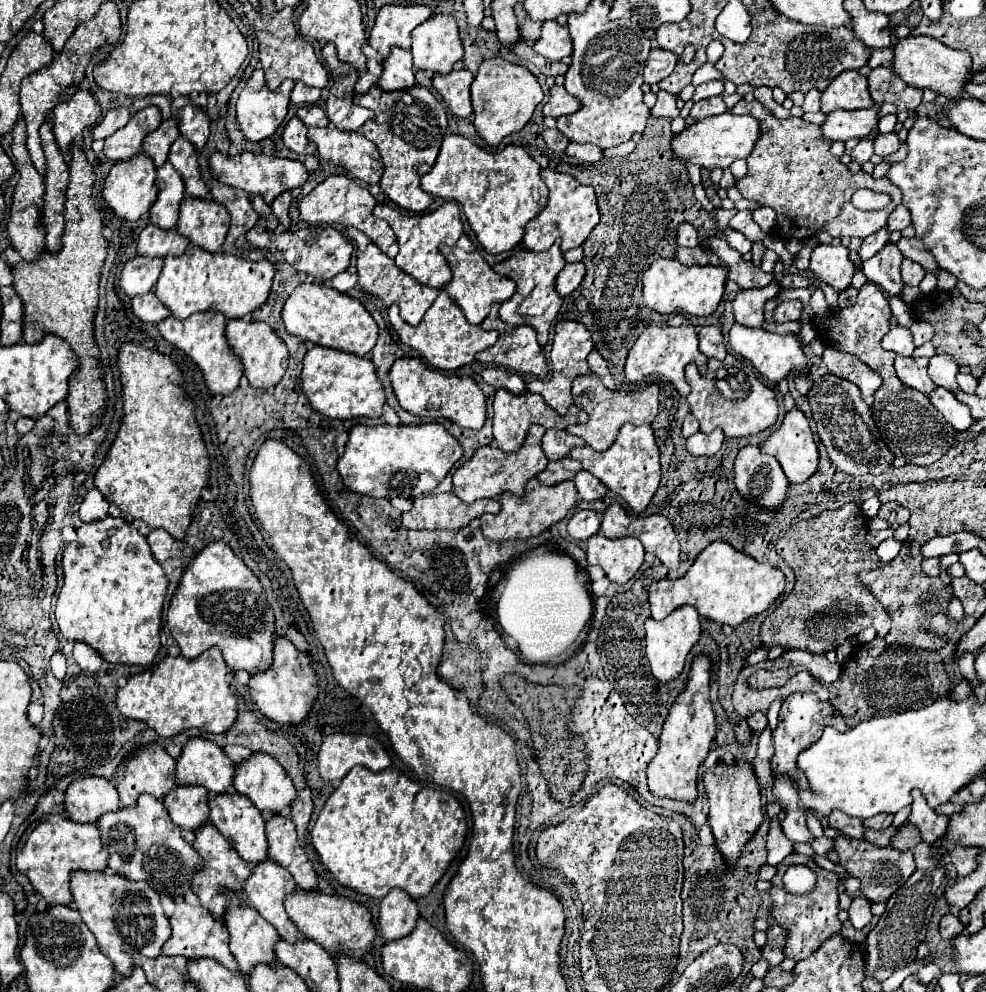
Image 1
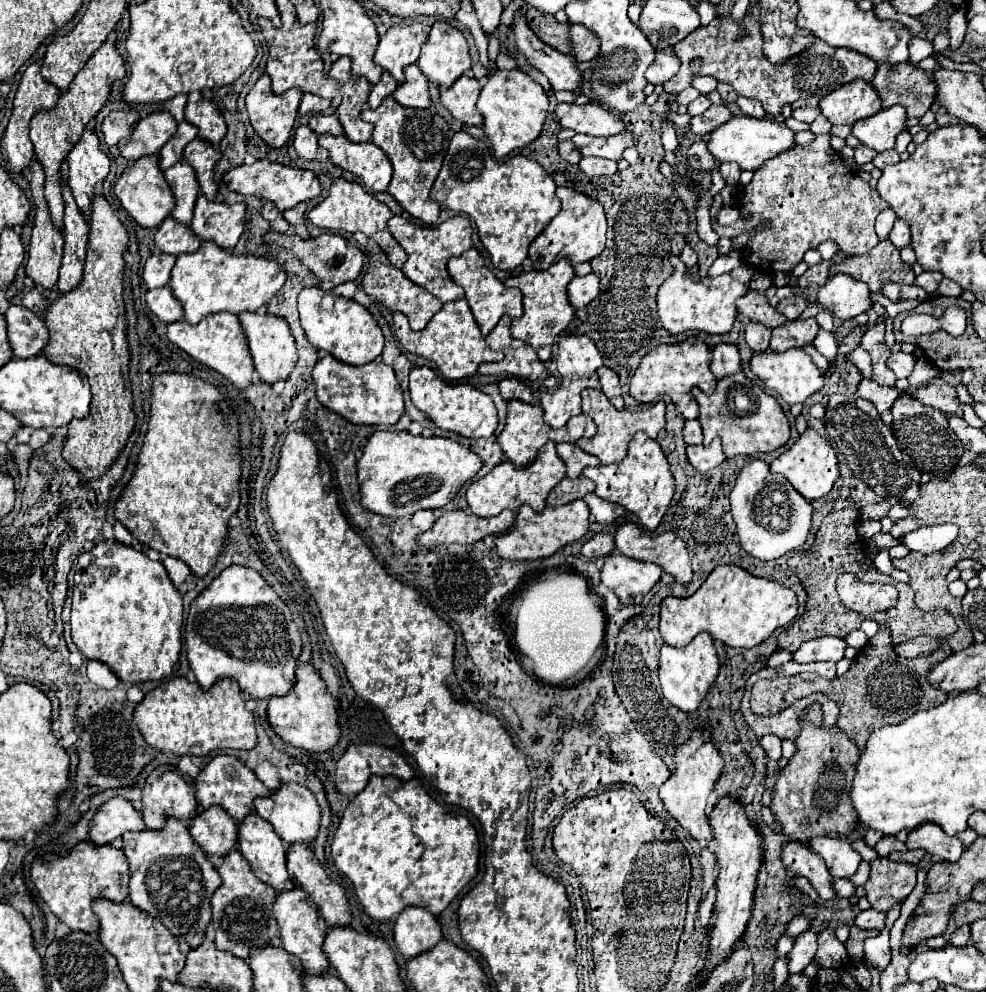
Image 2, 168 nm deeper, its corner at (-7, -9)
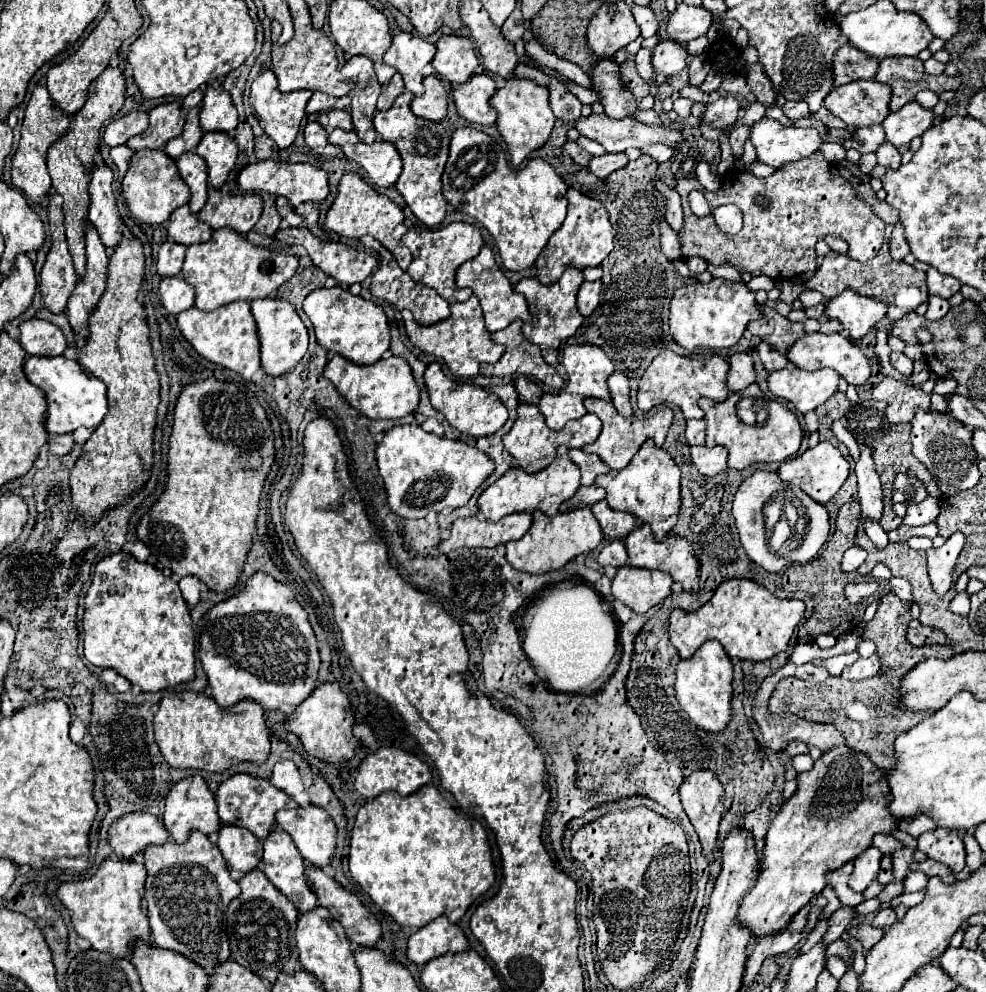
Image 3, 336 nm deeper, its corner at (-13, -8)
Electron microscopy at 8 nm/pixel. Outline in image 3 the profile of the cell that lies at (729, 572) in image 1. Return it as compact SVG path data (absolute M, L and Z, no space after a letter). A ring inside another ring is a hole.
M732 578L722 582L716 588L716 594L698 610L672 610L668 634L680 658L692 656L702 642L716 638L732 658L768 660L788 648L788 640L794 634L794 628L800 624L802 616L802 600L784 600L768 592L758 582L748 582L748 578Z

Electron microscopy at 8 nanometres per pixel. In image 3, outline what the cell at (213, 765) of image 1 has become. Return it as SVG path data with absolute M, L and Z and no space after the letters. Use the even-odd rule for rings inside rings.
M236 772L228 780L224 780L216 790L216 804L218 816L224 824L234 824L248 828L256 838L264 840L274 826L274 814L282 808L298 808L298 804L282 790L274 788L268 780L250 776L246 772Z

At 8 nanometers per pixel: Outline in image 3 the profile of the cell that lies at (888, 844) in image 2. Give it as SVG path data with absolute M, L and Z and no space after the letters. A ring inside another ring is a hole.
M906 846L892 852L892 874L894 874L894 878L898 882L902 882L902 876L908 874L908 866L912 862L922 862L924 858L926 856L920 850L912 850L912 848L906 848Z

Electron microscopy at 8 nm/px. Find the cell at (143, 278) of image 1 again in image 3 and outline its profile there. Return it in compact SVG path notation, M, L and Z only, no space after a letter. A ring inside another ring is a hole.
M164 242L160 246L160 252L158 252L158 262L156 262L156 268L158 268L158 274L164 278L164 276L176 276L180 270L182 270L182 262L184 262L184 252L186 248L176 244L176 242Z

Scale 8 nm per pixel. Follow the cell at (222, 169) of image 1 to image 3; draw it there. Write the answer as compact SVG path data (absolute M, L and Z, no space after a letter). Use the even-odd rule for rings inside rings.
M258 160L254 164L248 164L246 168L242 168L240 176L238 176L238 188L240 190L260 190L260 192L268 192L274 196L284 196L288 198L290 206L296 210L296 214L300 214L304 218L304 226L320 240L326 238L324 228L318 222L318 208L320 204L314 202L322 202L328 196L328 174L312 164L290 164L290 162L274 162L274 160Z

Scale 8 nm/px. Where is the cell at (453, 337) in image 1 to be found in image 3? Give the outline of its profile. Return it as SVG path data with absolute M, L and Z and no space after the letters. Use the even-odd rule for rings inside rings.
M470 296L466 302L456 302L450 304L450 316L442 322L436 322L432 326L420 326L414 322L412 312L410 310L402 310L404 316L404 326L406 326L406 334L412 340L414 346L418 346L422 352L434 354L436 358L444 360L444 364L450 368L450 372L458 378L470 378L478 374L478 368L482 362L494 364L498 362L498 358L504 352L504 346L496 346L490 338L490 332L484 326L482 320L482 308L478 304L476 296Z

